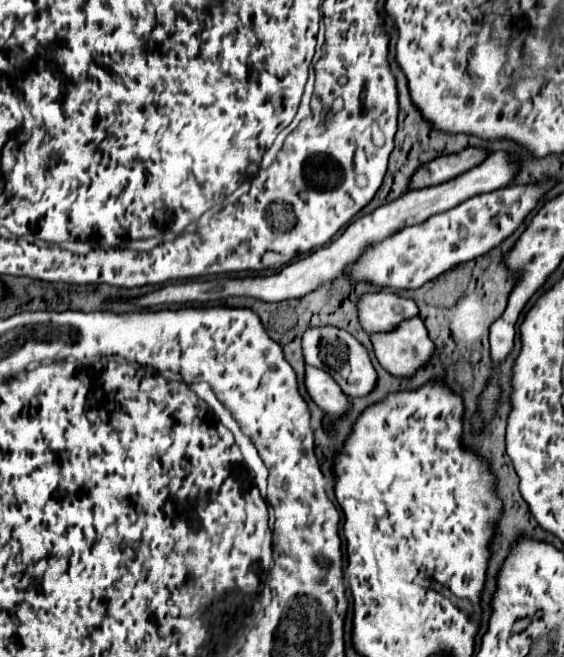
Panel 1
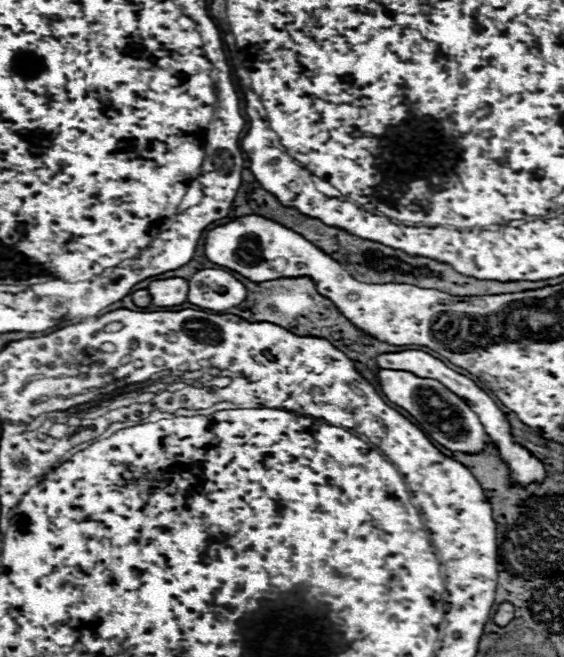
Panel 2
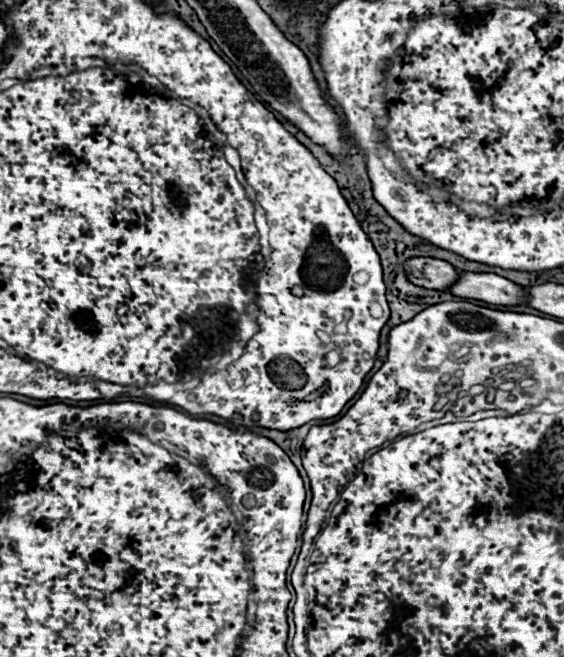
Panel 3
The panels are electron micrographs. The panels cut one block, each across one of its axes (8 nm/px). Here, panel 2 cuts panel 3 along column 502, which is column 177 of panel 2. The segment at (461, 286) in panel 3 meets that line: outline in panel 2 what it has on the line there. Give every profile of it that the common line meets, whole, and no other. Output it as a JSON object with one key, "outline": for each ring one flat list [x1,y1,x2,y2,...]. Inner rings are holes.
{"outline":[[184,278,154,280,148,286,148,292,152,296,154,306,178,306,178,304,186,302,188,280,184,280]]}

